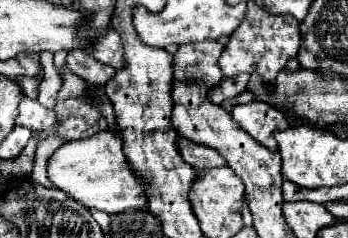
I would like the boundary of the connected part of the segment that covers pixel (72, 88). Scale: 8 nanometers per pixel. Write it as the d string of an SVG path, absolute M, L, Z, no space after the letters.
M63 66L59 70L59 76L63 78L63 86L61 90L57 92L57 100L67 100L67 98L77 98L85 92L85 82L75 78L75 74L71 74L71 70L67 70L67 66Z

